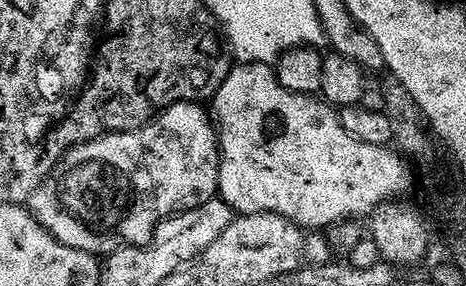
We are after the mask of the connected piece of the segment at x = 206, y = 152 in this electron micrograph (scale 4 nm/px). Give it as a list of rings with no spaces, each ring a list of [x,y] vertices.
[[[196,101],[174,102],[172,105],[159,110],[160,117],[153,116],[139,129],[132,129],[128,132],[105,132],[103,135],[93,137],[91,141],[85,141],[68,149],[64,153],[62,163],[57,164],[49,172],[48,176],[41,181],[40,186],[32,192],[30,198],[30,212],[36,218],[38,224],[54,239],[58,239],[64,245],[75,249],[91,250],[92,244],[96,241],[96,233],[117,233],[121,242],[130,245],[145,245],[152,237],[152,231],[156,224],[163,221],[165,217],[171,217],[173,213],[179,213],[182,209],[192,209],[195,205],[203,205],[205,201],[217,196],[220,183],[220,143],[218,130],[213,118],[206,112],[204,114],[203,104]]]

